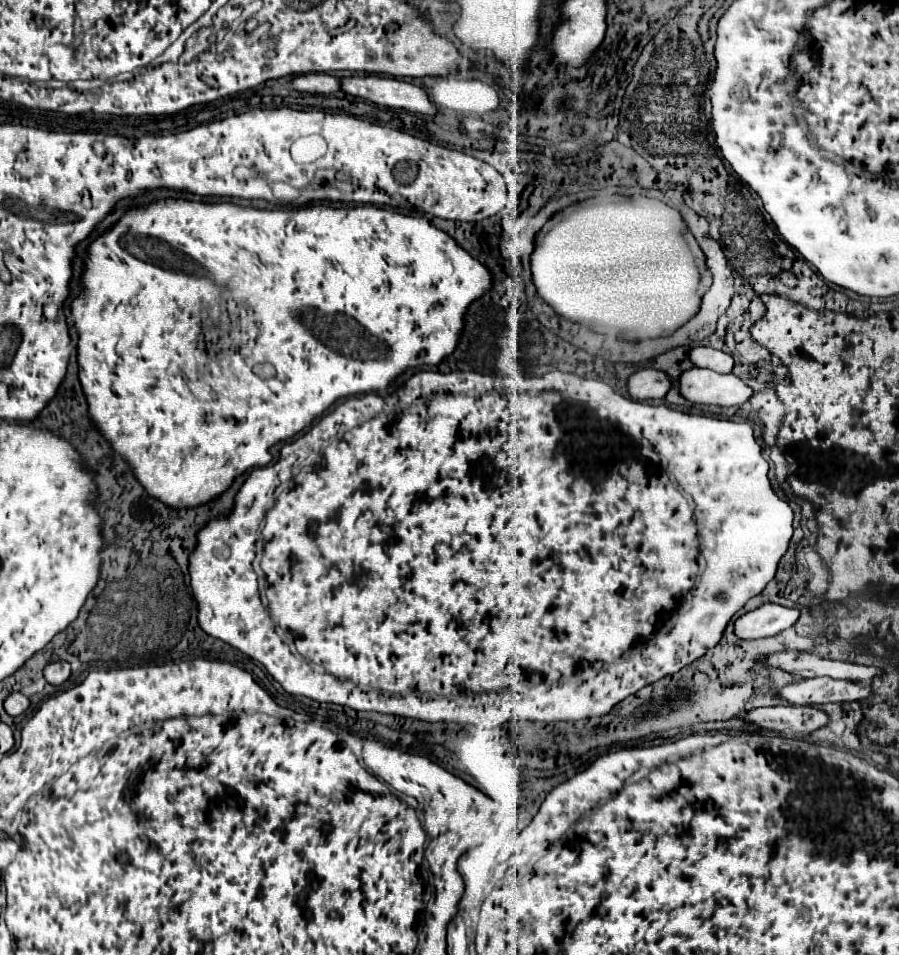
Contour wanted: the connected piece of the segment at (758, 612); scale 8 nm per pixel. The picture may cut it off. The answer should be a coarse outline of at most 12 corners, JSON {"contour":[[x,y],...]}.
{"contour":[[762,604],[734,622],[742,640],[766,638],[794,626],[800,612]]}

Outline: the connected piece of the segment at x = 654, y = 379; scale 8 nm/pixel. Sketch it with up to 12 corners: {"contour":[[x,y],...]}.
{"contour":[[638,370],[628,378],[634,400],[662,400],[670,378],[660,370]]}

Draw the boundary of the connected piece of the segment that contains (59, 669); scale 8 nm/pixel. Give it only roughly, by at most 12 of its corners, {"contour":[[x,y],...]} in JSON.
{"contour":[[68,662],[44,666],[48,684],[62,684],[70,676]]}

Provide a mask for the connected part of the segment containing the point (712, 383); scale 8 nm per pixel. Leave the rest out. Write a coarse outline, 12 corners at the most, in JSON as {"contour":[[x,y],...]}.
{"contour":[[690,368],[680,394],[692,404],[744,404],[752,388],[734,374]]}

